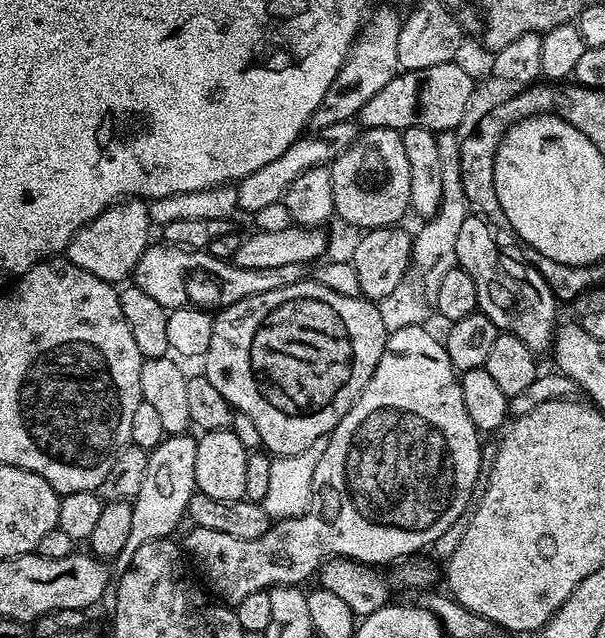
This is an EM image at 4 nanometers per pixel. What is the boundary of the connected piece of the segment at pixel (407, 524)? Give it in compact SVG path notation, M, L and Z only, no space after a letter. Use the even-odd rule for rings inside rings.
M421 325L398 329L389 334L382 357L378 361L370 381L362 389L362 393L354 401L354 405L346 413L346 417L342 417L342 421L338 421L338 425L332 430L331 435L327 436L326 453L322 453L322 458L320 458L318 465L314 468L314 485L312 486L312 505L310 511L313 517L315 515L318 519L312 519L313 517L277 519L271 524L269 530L260 539L256 540L242 540L234 537L233 534L197 526L193 526L191 528L192 532L185 539L182 539L183 550L190 556L195 570L202 576L203 582L207 584L211 594L217 600L223 601L228 605L235 605L242 602L250 593L268 591L273 587L304 585L304 582L311 575L313 578L319 572L322 560L329 553L335 553L342 559L353 559L359 563L369 565L381 565L380 563L392 565L397 561L404 561L409 557L419 556L423 552L420 551L423 547L431 548L438 541L438 537L442 537L442 533L446 533L446 529L450 529L450 525L454 525L454 521L462 518L465 514L463 511L466 510L465 512L467 512L469 510L470 504L477 494L478 484L482 479L482 435L481 432L477 431L474 421L470 421L470 417L466 413L466 404L462 401L460 375L454 369L454 365L446 353L443 342L439 338L435 339L427 331L428 329L427 326Z

